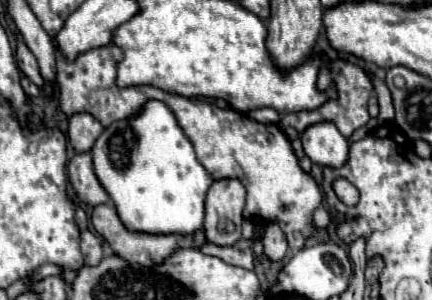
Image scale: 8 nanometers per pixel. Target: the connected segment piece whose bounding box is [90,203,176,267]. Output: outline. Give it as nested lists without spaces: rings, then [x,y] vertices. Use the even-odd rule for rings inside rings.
[[[104,203],[104,205],[96,205],[90,217],[94,229],[108,241],[108,245],[114,249],[116,255],[124,257],[130,263],[140,263],[140,265],[160,265],[168,255],[172,255],[176,251],[176,235],[168,233],[168,235],[150,235],[150,233],[140,233],[140,231],[130,231],[118,217],[116,209],[112,203]]]

